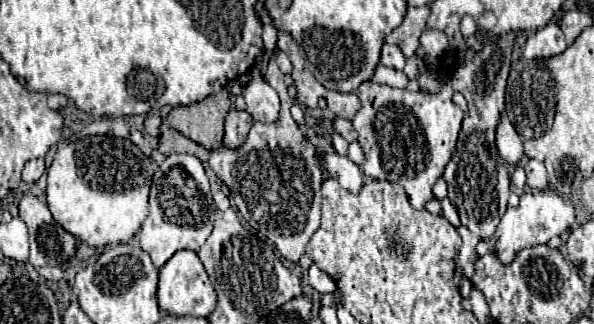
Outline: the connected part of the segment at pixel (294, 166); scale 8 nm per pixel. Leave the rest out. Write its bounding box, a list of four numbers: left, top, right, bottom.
[209,53,321,263]

